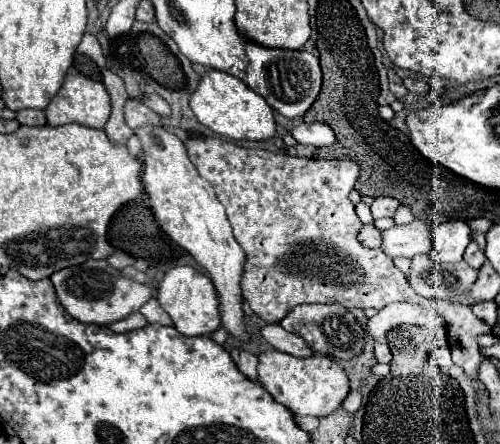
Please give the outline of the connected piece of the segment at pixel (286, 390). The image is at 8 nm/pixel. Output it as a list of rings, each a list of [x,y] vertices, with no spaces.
[[[269,350],[259,354],[259,382],[273,398],[297,416],[327,416],[335,412],[349,394],[349,378],[345,370],[329,356],[313,354],[309,358],[293,358],[291,354]]]

